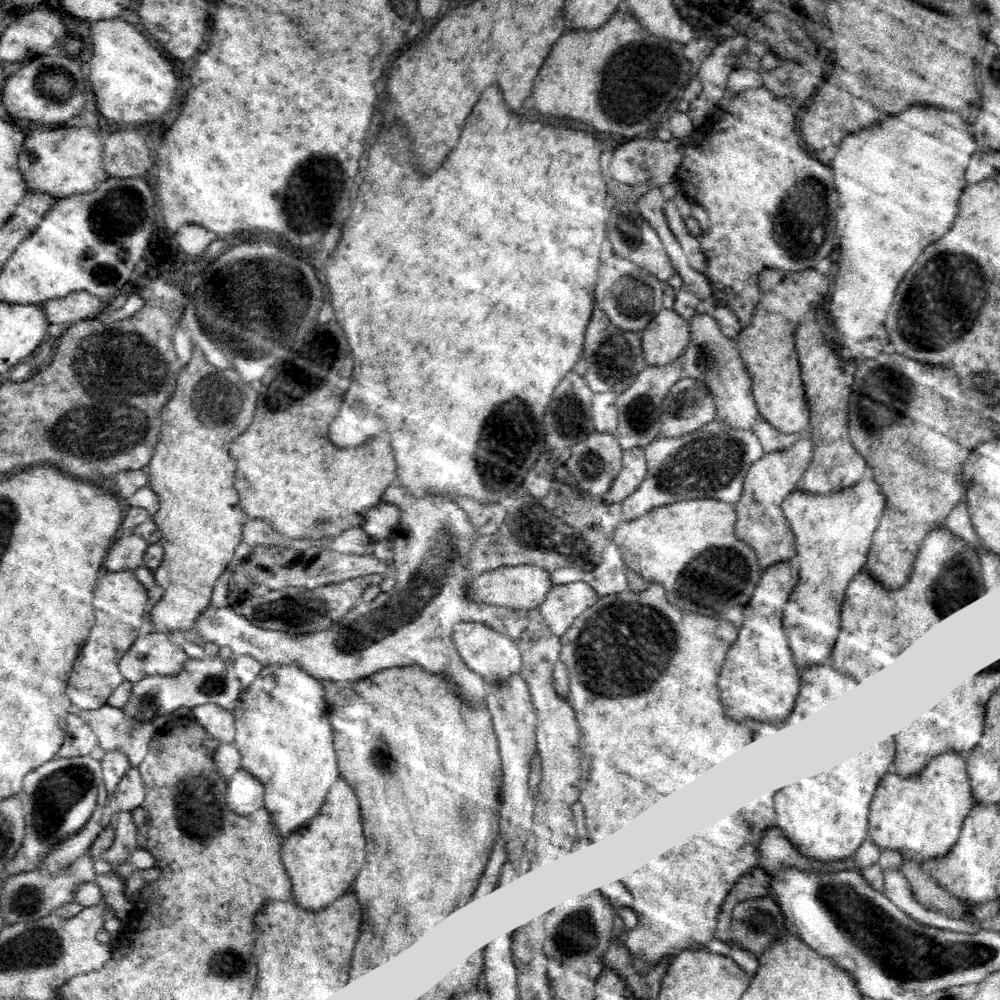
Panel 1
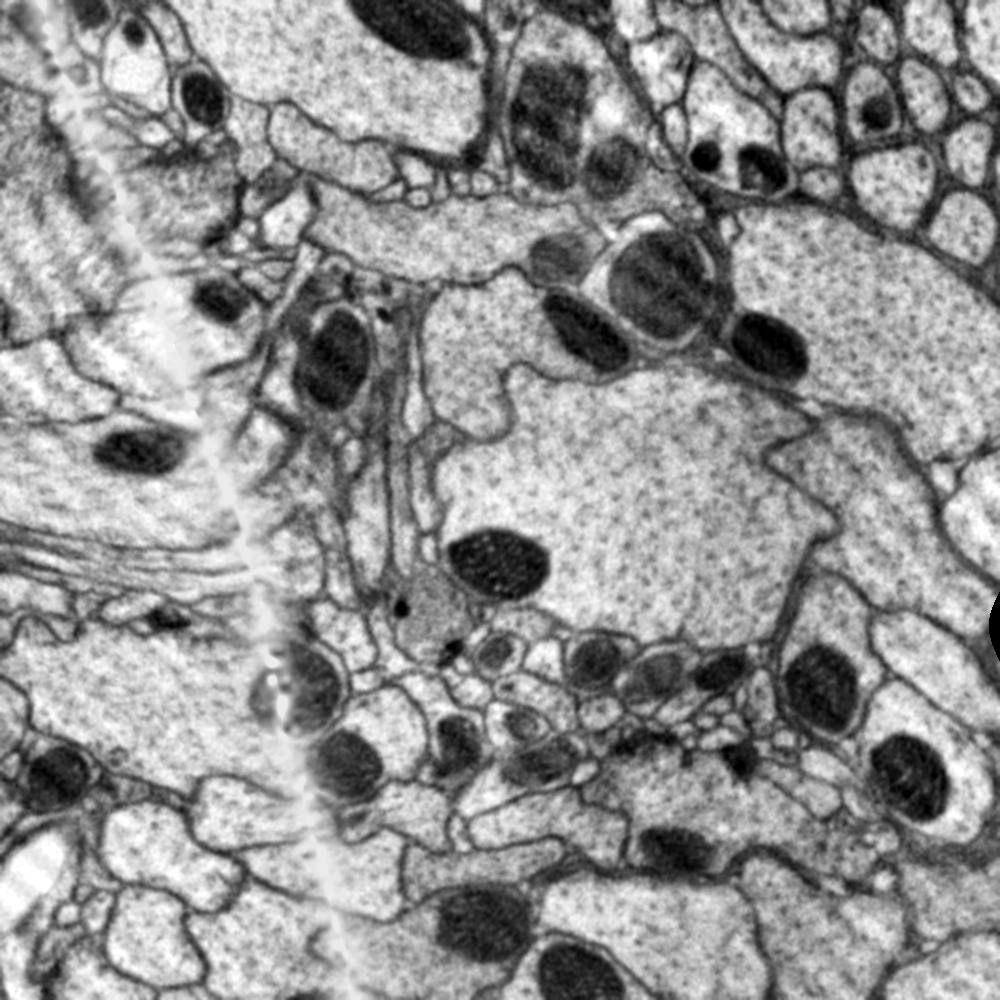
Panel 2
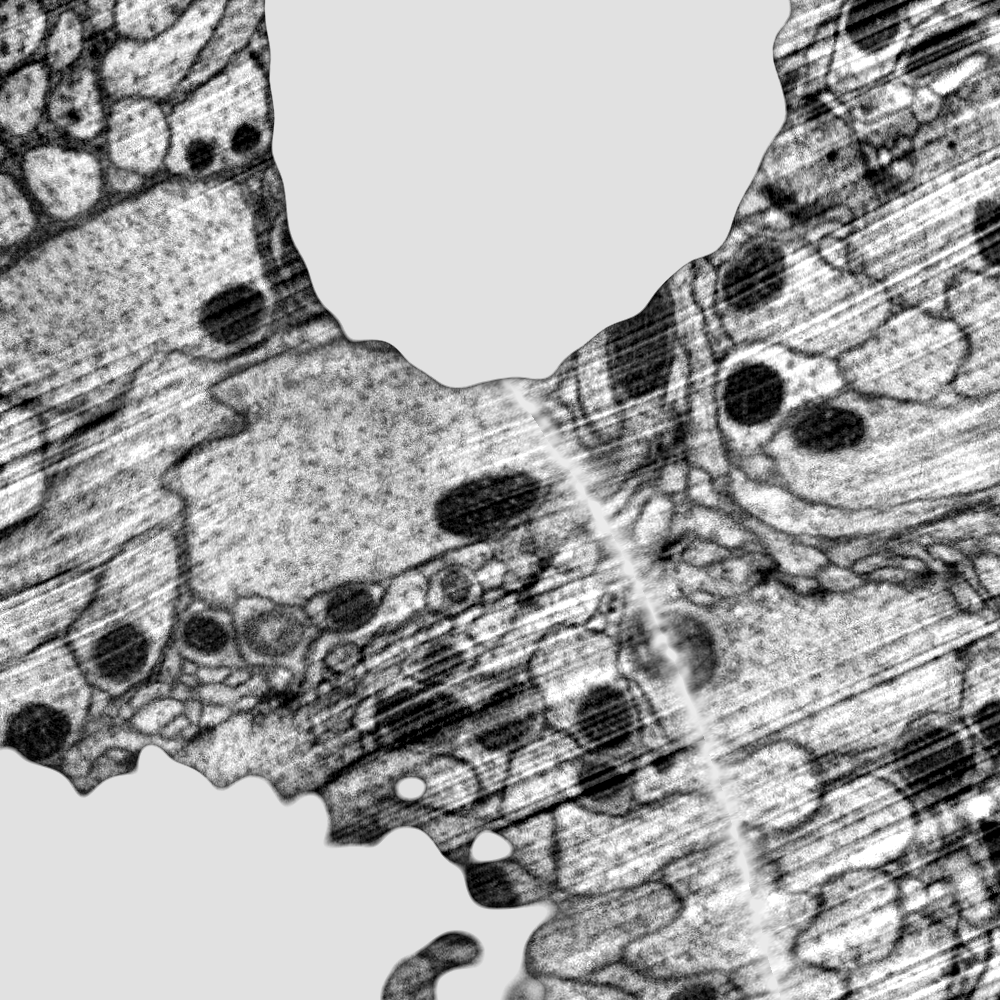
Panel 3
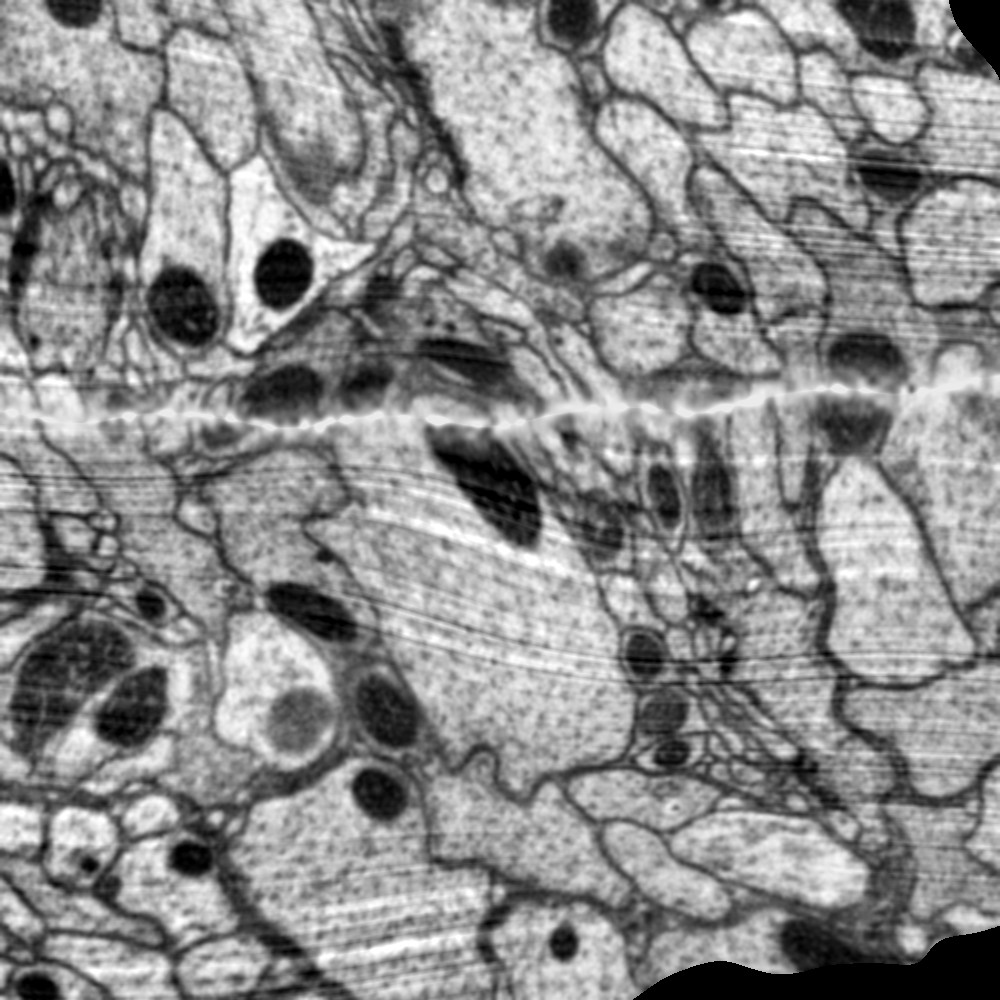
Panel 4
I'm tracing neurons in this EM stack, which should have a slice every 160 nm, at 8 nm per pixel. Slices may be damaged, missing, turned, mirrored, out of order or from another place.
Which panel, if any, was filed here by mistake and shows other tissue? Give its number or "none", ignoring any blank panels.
none

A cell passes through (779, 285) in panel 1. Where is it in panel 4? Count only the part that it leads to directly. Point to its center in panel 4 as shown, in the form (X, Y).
(754, 446)

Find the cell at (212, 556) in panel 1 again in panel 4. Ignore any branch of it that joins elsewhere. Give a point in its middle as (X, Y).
(137, 488)

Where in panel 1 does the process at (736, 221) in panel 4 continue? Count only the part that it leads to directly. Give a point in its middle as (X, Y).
(832, 532)

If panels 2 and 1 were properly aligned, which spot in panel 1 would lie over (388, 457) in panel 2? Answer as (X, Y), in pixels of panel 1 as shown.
(394, 576)

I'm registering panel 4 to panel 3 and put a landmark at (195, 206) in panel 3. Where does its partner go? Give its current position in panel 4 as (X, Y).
(276, 881)

